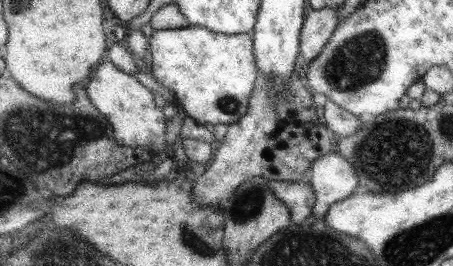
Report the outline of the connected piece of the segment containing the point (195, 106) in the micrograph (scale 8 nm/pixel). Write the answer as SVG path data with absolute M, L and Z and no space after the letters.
M201 26L153 30L148 43L151 53L149 73L164 87L172 89L174 99L197 125L232 124L246 113L247 99L257 77L254 41L249 34L224 35Z

